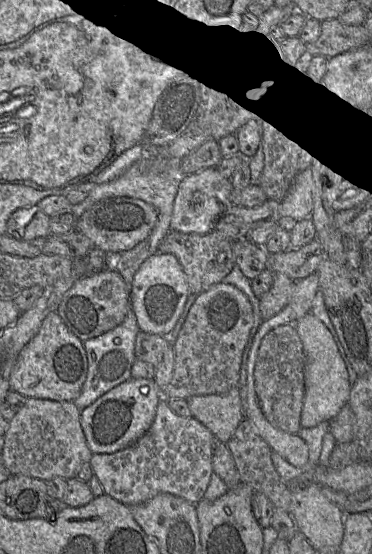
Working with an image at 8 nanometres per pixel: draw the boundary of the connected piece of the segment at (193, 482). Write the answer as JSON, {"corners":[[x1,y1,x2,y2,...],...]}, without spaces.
{"corners":[[162,398,152,425,142,437,117,452,93,454,90,464,104,493,126,506,144,503,160,493,170,493,196,504,204,498,213,473,214,439,201,422,177,415]]}

